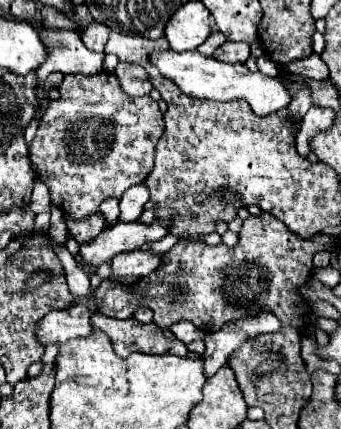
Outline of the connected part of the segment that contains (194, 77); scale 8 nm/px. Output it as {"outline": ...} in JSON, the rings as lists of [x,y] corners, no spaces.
{"outline":[[[162,51],[162,53],[152,53],[154,65],[158,65],[160,73],[164,77],[170,77],[182,93],[198,99],[212,99],[212,101],[234,101],[242,99],[250,105],[252,113],[258,117],[266,117],[270,113],[276,113],[282,107],[288,107],[292,101],[290,91],[282,83],[282,77],[268,77],[262,71],[252,73],[246,65],[226,65],[222,61],[216,61],[214,57],[204,57],[198,51],[186,51],[186,53],[176,53],[176,51]]]}

